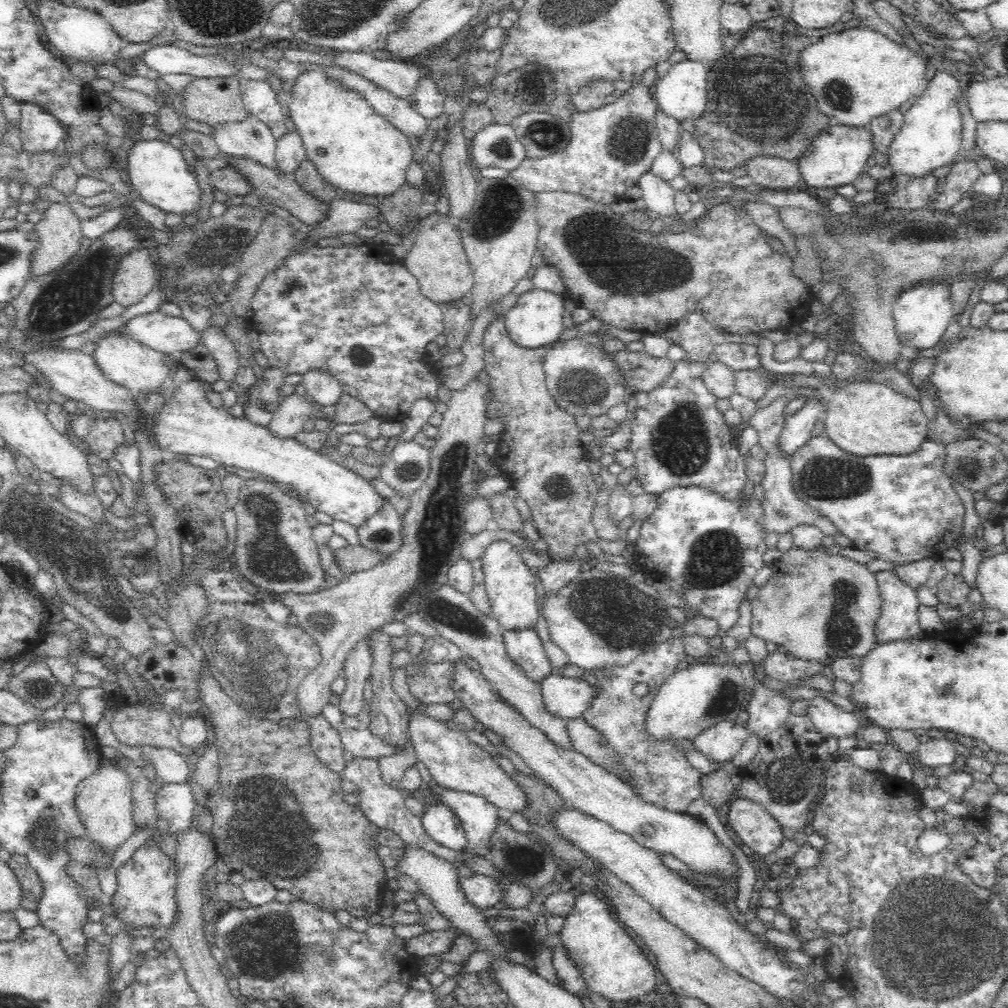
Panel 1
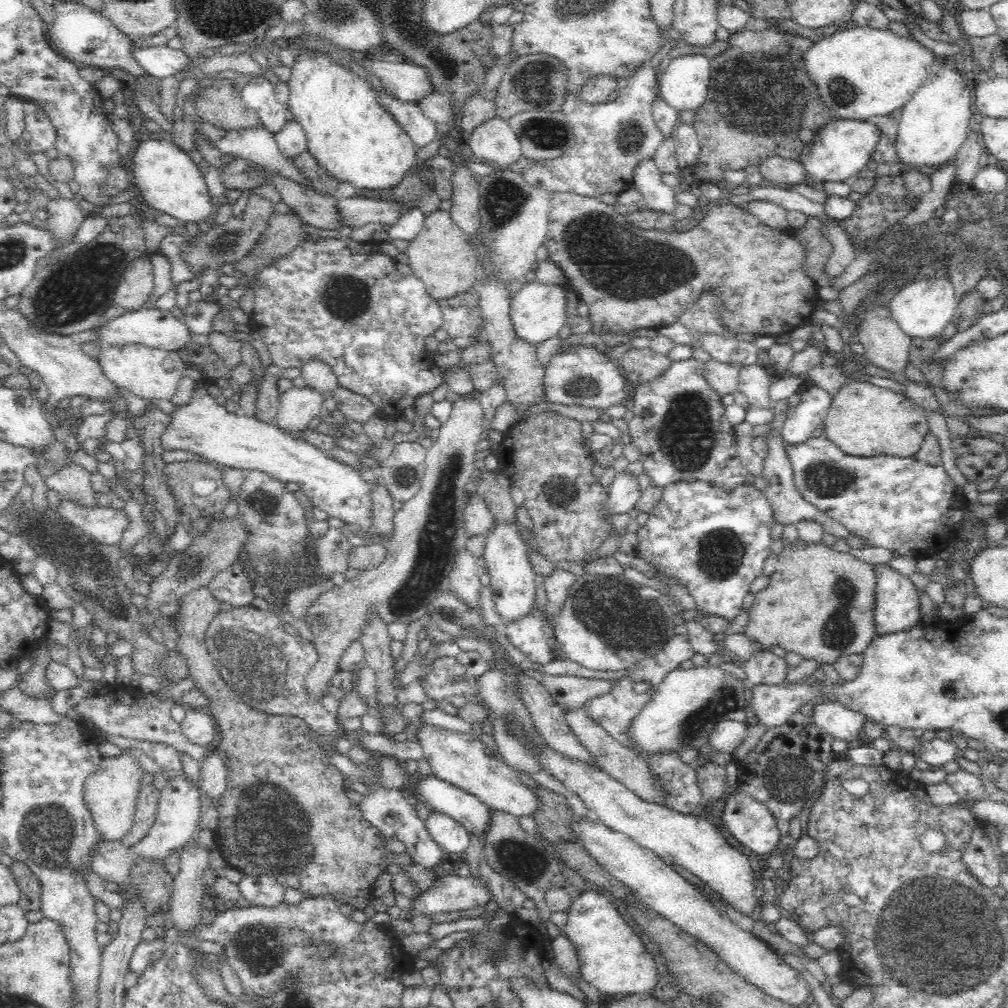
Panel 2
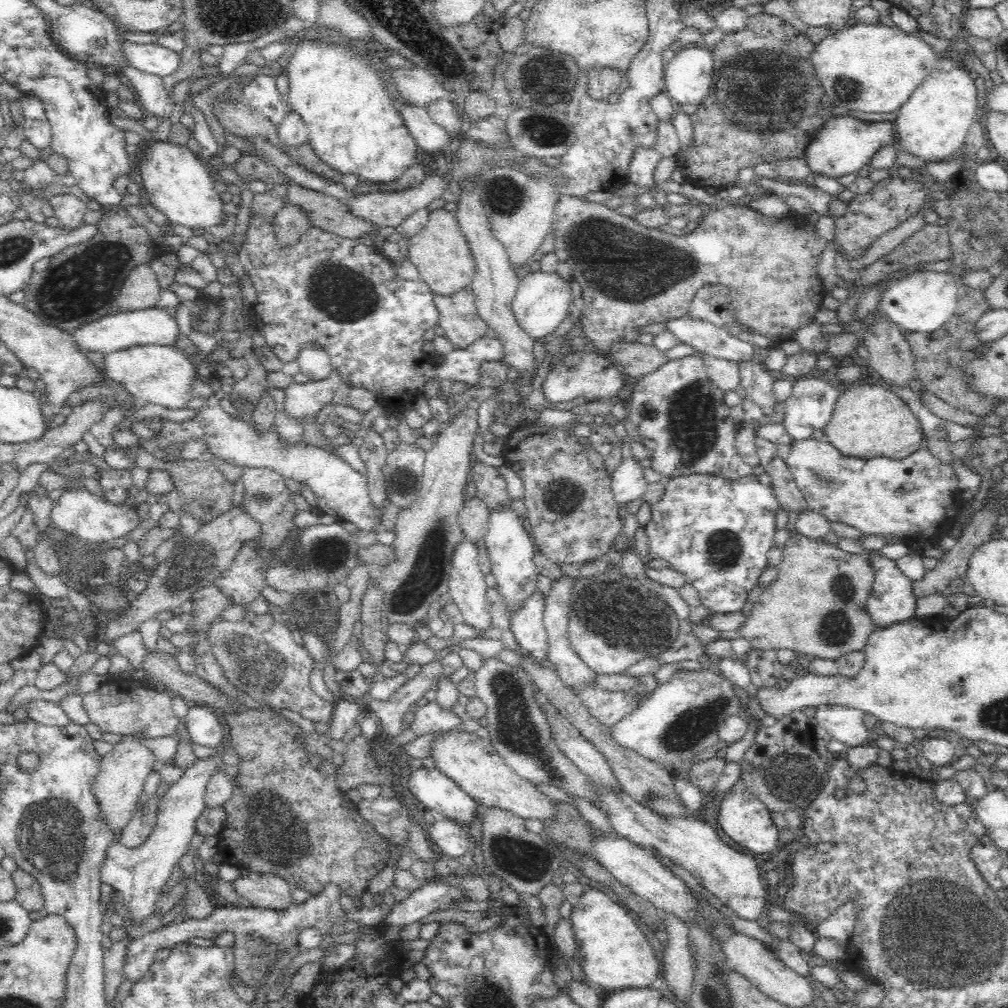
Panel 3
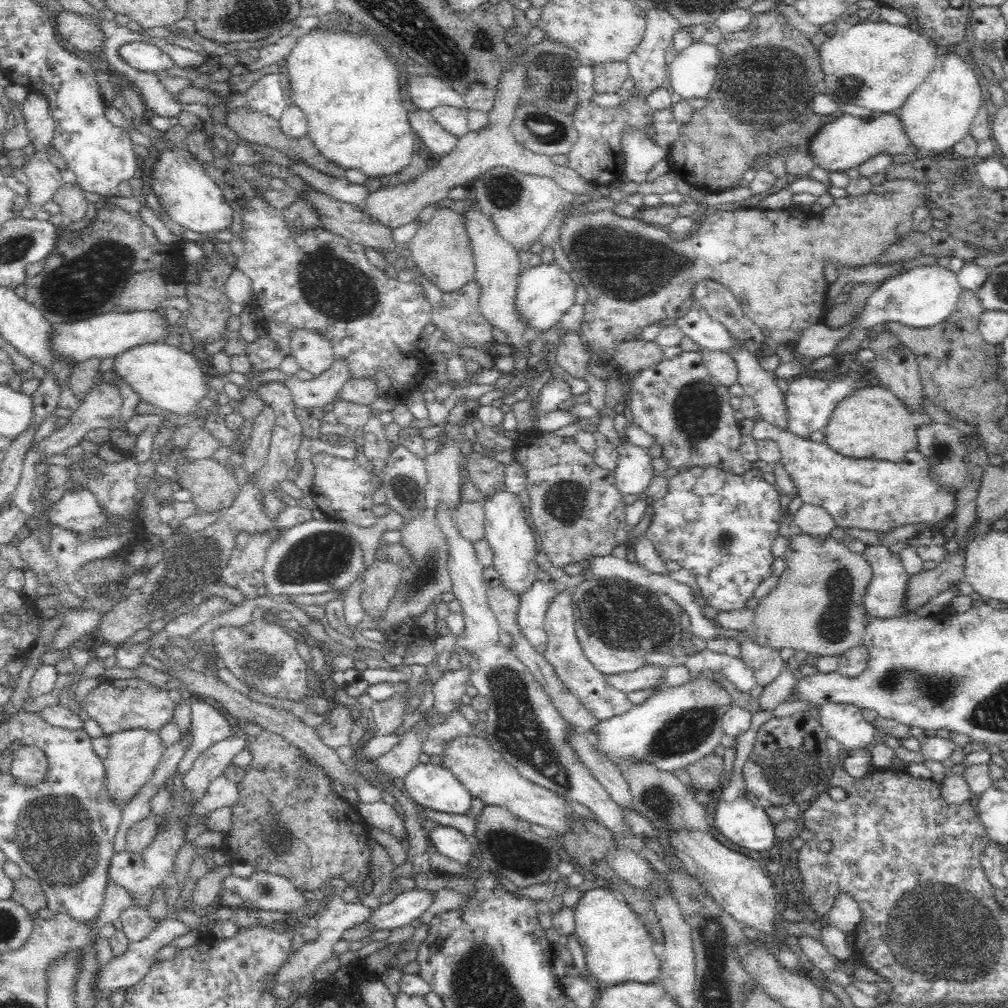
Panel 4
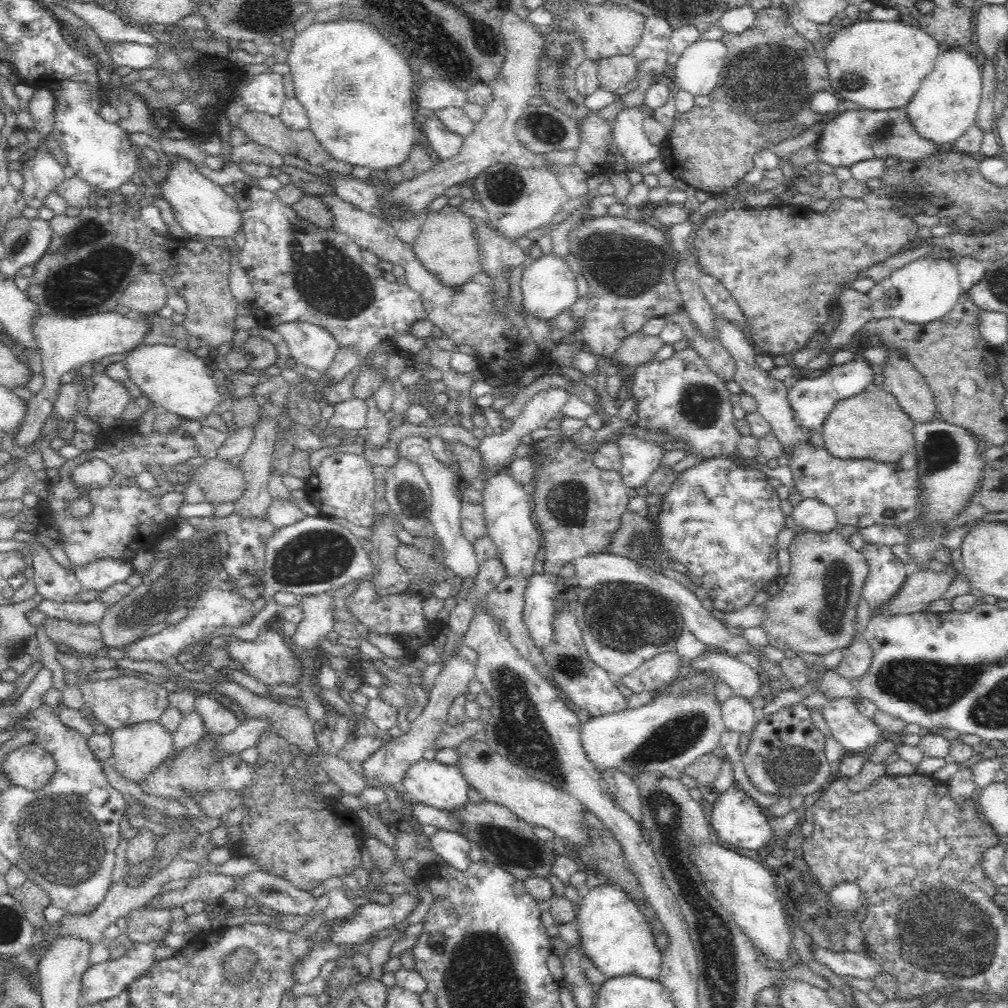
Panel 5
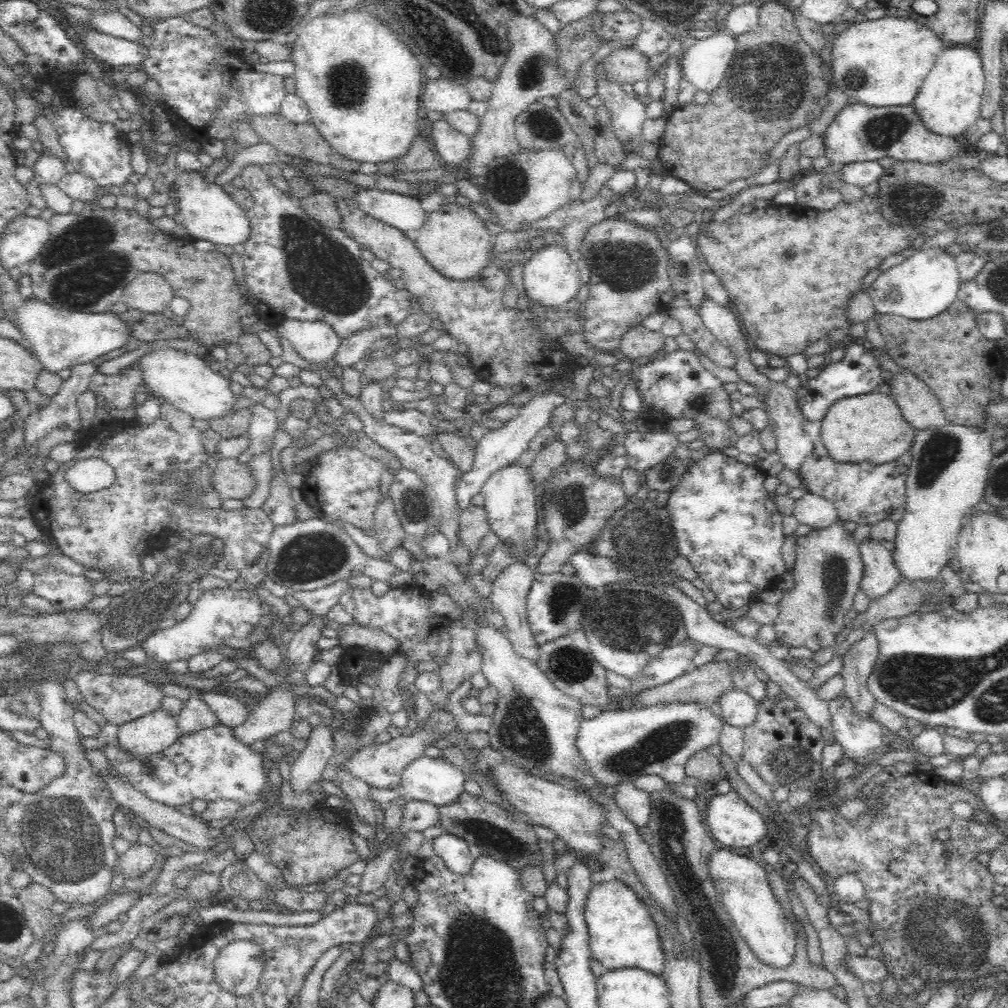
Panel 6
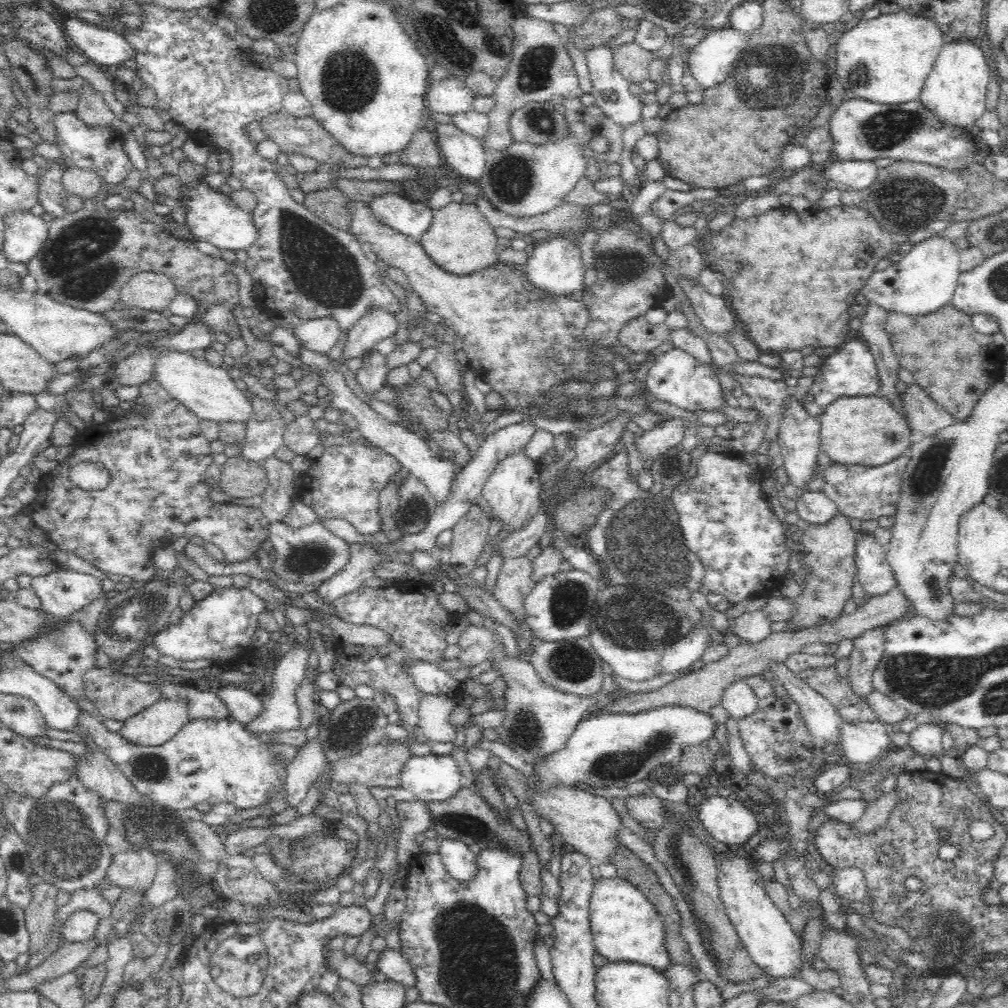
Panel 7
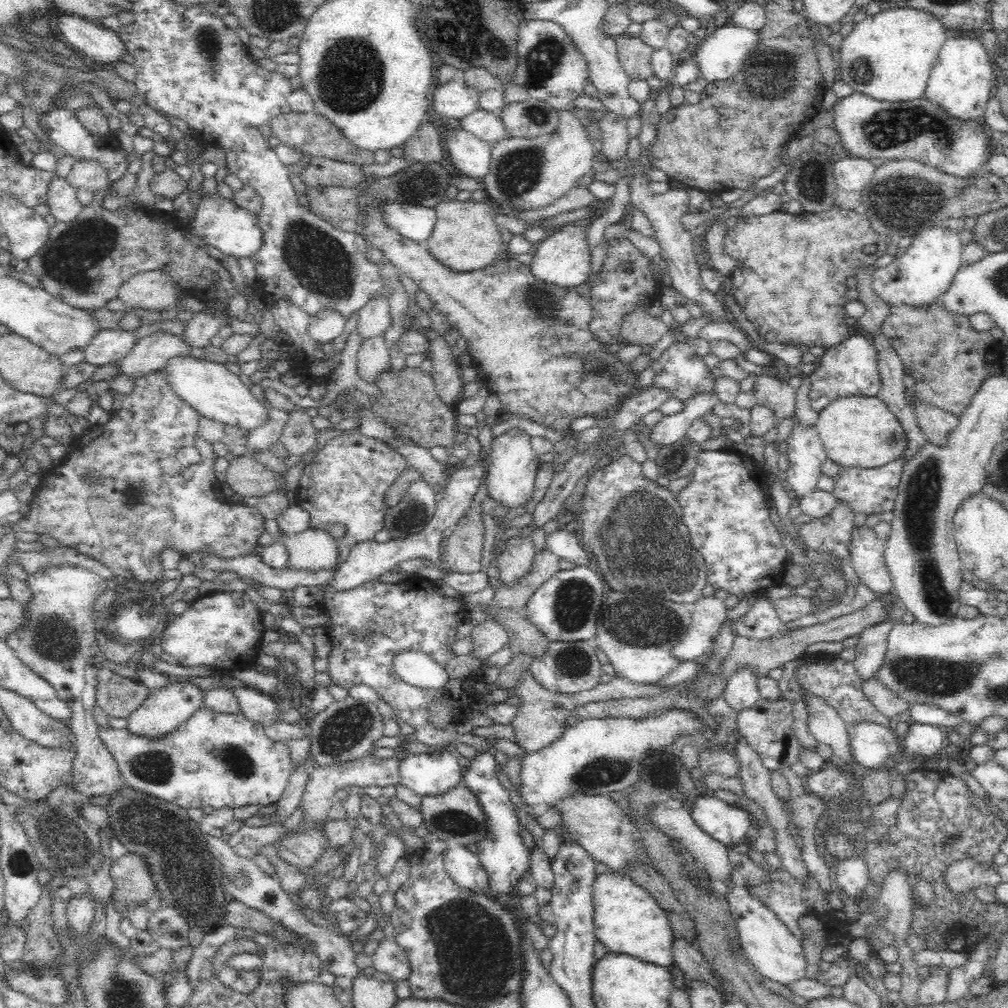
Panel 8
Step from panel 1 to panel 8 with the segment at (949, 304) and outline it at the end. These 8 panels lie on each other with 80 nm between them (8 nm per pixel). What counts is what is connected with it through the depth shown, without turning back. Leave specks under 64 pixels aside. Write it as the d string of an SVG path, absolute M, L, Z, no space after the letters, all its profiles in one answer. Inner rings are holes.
M933 225L922 228L913 234L911 244L906 252L894 262L877 268L873 275L871 289L882 301L894 305L908 304L918 307L928 306L940 298L942 292L950 286L954 275L962 265L961 250L964 245L960 241L959 232L951 226Z

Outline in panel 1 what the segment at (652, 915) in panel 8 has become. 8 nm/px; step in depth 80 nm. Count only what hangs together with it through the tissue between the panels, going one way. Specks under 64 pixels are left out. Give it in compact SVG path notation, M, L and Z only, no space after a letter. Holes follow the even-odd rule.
M594 890L586 891L575 898L574 906L567 914L559 932L569 958L578 967L586 984L600 996L619 1000L624 1004L640 994L654 991L656 970L636 942L624 931L614 918L606 899Z

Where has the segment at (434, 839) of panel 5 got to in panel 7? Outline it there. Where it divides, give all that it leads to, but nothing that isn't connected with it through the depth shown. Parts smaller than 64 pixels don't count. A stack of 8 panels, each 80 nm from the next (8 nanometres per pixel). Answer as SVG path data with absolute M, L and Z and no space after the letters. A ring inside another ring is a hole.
M439 839L439 852L448 874L461 884L474 880L478 872L477 855L468 849L468 845L454 839Z

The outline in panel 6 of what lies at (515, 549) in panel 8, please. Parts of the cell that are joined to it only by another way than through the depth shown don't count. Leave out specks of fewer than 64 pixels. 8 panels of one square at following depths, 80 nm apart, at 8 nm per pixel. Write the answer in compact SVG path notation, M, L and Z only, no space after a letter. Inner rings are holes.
M512 562L494 578L491 584L492 594L489 596L494 608L498 609L498 614L506 619L506 626L509 632L509 641L513 645L513 650L532 663L539 660L541 647L537 645L533 638L533 632L527 624L527 597L531 584L535 579L535 570L532 570L524 562Z

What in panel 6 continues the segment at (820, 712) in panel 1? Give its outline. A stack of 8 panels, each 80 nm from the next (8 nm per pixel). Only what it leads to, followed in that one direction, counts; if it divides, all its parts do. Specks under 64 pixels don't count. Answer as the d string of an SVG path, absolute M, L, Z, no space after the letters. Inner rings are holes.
M844 696L838 699L832 699L828 703L831 714L831 726L834 728L834 736L837 744L842 746L845 759L855 759L860 764L873 761L885 749L884 737L885 727L873 718L866 719L864 716L858 716L853 712L851 700Z

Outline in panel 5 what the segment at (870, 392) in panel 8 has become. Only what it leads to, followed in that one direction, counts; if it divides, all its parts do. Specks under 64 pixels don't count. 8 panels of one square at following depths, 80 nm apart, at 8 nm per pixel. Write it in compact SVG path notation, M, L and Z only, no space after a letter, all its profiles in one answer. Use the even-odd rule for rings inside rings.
M864 345L854 348L852 360L843 364L830 364L824 369L824 373L816 378L804 378L797 380L795 386L788 389L788 401L794 413L794 420L797 426L815 428L821 430L822 423L829 412L839 401L864 392L875 380L875 372L871 363L864 356Z

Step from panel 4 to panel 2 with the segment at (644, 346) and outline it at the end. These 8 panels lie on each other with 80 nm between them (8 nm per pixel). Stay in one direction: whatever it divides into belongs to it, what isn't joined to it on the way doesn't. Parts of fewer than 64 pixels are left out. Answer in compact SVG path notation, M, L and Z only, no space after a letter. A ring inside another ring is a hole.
M624 343L605 347L604 353L621 367L623 376L630 385L658 378L673 362L668 355L654 352L650 347L638 349Z

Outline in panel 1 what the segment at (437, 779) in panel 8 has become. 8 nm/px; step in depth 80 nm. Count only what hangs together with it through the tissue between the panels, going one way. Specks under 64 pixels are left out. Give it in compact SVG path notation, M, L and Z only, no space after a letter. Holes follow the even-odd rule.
M441 784L430 789L431 797L444 803L460 819L464 827L467 848L473 855L489 852L490 836L498 826L498 809L484 797L446 788Z

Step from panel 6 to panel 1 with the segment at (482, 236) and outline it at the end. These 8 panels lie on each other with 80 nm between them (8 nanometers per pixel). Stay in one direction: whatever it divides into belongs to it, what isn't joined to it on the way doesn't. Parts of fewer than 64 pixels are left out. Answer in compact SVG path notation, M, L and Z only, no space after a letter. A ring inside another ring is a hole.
M434 212L419 222L415 240L402 262L418 280L422 294L436 304L458 300L474 286L474 267L468 261L459 228L448 214Z

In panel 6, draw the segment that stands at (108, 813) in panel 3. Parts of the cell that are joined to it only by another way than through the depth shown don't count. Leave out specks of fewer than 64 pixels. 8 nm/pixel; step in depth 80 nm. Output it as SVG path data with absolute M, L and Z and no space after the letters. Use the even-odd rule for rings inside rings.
M163 708L146 712L136 720L130 720L119 725L118 744L128 755L136 759L149 758L150 755L164 752L174 745L180 738L180 730L177 725L177 714L170 714Z

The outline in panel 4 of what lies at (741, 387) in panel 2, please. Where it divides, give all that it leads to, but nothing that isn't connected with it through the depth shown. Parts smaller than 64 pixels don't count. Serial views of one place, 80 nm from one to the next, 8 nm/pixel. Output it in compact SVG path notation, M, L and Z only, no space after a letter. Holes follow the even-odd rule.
M752 346L733 349L732 358L738 369L737 382L756 402L760 419L789 431L785 395L778 386L778 378L771 371L764 370L753 355Z

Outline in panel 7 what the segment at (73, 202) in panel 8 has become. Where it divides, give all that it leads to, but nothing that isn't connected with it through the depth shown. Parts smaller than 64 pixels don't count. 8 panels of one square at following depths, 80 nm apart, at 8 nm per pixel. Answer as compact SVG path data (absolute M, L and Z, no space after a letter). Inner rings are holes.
M61 160L54 162L50 166L48 172L40 173L42 180L40 180L40 205L44 207L45 212L51 214L54 218L65 217L68 213L65 202L71 197L68 189L62 183L63 169L61 168Z

